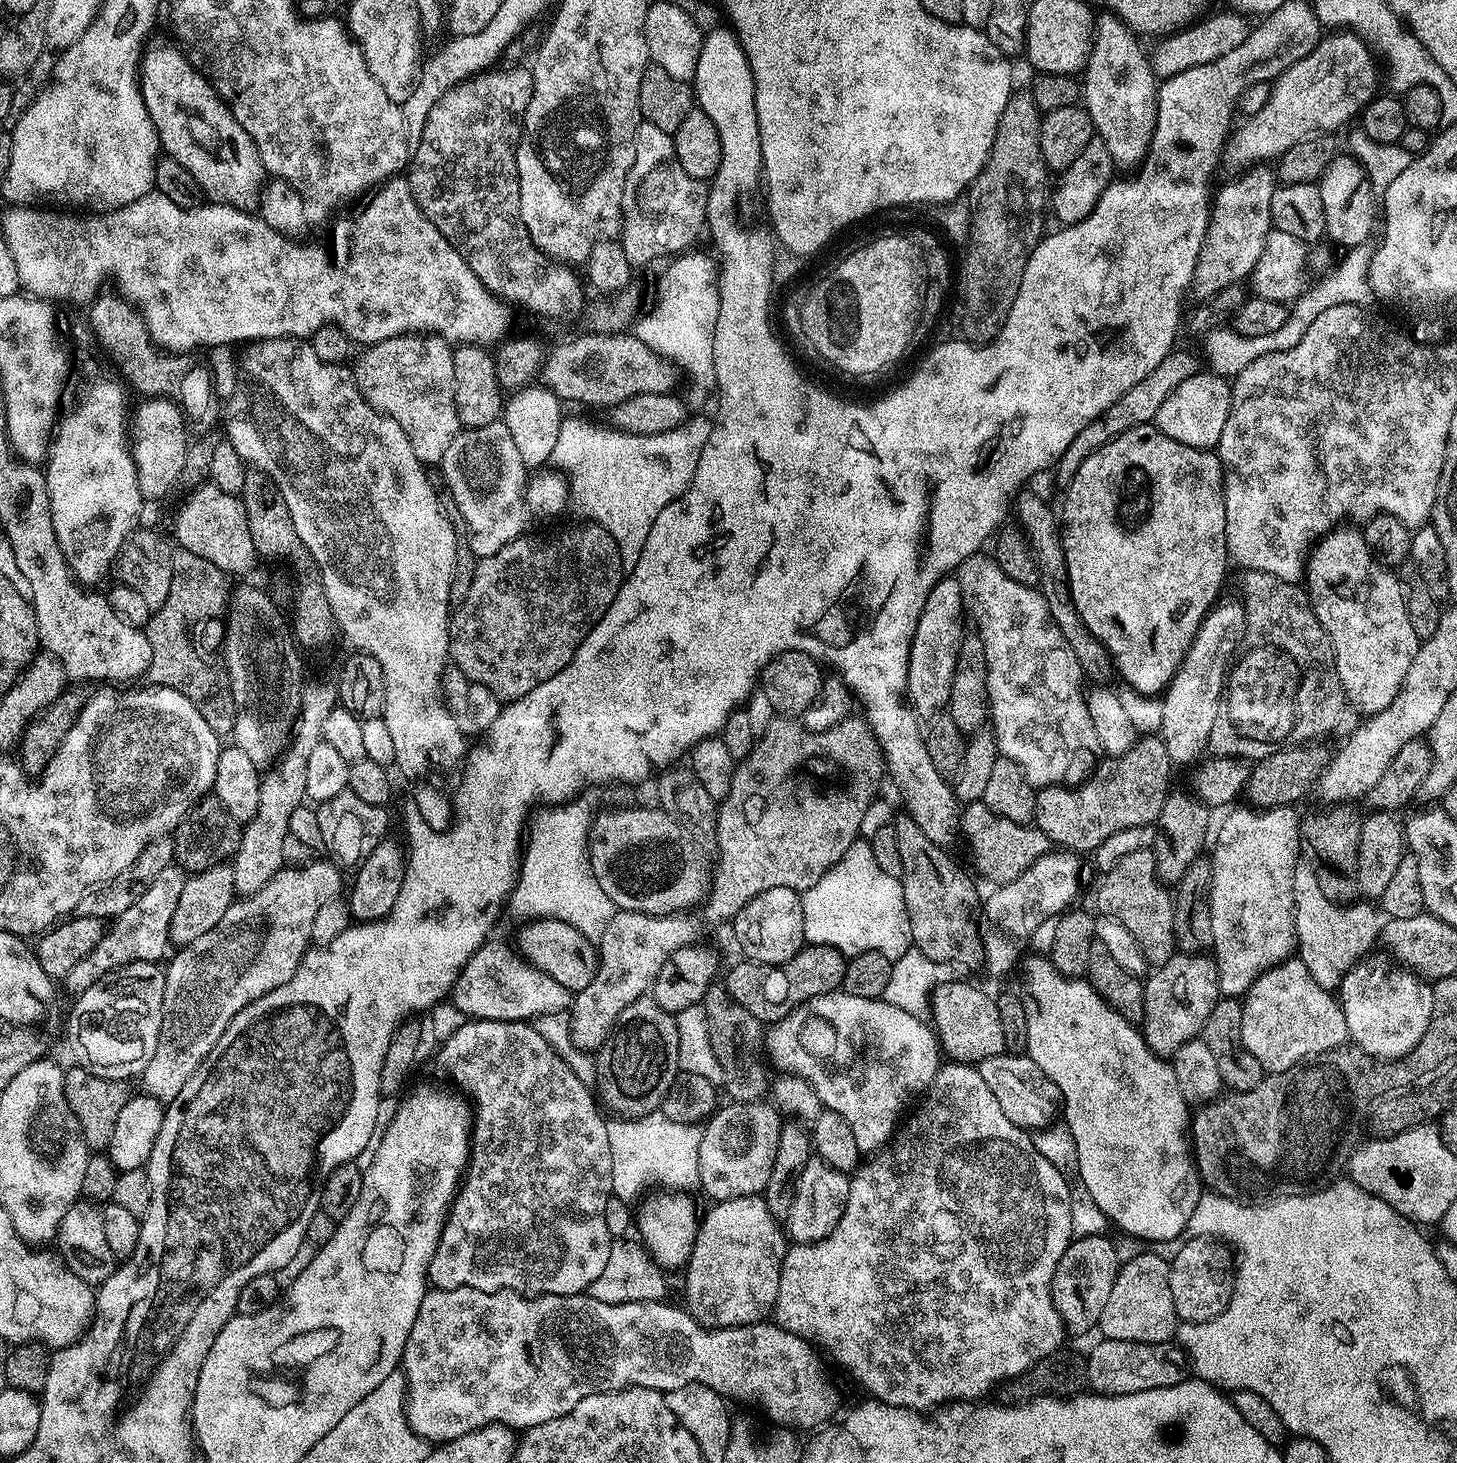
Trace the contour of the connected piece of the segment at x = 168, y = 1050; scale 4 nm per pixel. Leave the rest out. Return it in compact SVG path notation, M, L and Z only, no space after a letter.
M328 858L314 860L310 864L281 868L270 882L266 882L266 886L262 886L262 890L258 890L253 896L233 900L230 910L222 914L214 930L206 930L206 934L198 938L198 942L183 945L177 951L180 953L167 961L158 1046L154 1046L154 1054L142 1069L143 1091L147 1095L153 1096L165 1106L174 1098L178 1098L190 1074L198 1070L198 1066L204 1061L206 1054L210 1054L218 1038L222 1038L234 1014L238 1014L238 1010L242 1010L262 994L290 982L290 978L298 970L301 958L310 947L314 914L318 914L325 902L335 900L341 895L339 871L341 872L341 869Z

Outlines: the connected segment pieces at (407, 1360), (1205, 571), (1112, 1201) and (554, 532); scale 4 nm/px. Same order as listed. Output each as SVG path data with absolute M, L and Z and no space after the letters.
M432 1288L424 1293L422 1306L418 1306L418 1318L414 1318L414 1327L410 1329L410 1338L406 1338L402 1371L406 1385L408 1425L423 1440L447 1442L454 1438L462 1438L462 1434L470 1434L474 1430L485 1428L491 1424L504 1424L513 1430L533 1428L542 1422L562 1418L562 1414L574 1410L574 1406L578 1406L578 1402L582 1402L582 1398L590 1398L590 1394L602 1394L603 1392L613 1392L623 1388L652 1388L656 1392L667 1394L687 1384L695 1383L710 1386L710 1390L714 1390L729 1401L741 1400L744 1404L757 1404L772 1419L769 1421L773 1425L793 1430L816 1427L816 1429L819 1429L821 1426L827 1425L841 1411L840 1392L836 1389L836 1384L832 1381L827 1366L824 1365L825 1357L809 1341L802 1339L798 1334L787 1332L785 1328L781 1328L775 1322L747 1324L741 1328L714 1328L709 1330L697 1324L696 1319L683 1307L675 1308L674 1305L666 1303L659 1300L642 1300L640 1302L626 1302L625 1304L611 1304L610 1302L598 1302L598 1298L587 1294L578 1296L529 1296L523 1292L507 1290L487 1292L486 1290L474 1290L473 1288Z
M1155 423L1143 424L1134 430L1126 430L1121 432L1119 436L1109 442L1106 446L1102 446L1094 454L1090 454L1090 458L1086 458L1086 462L1082 462L1082 466L1078 466L1078 474L1074 474L1074 478L1066 485L1064 496L1064 516L1062 512L1062 523L1060 524L1060 541L1064 547L1066 554L1066 570L1068 571L1068 585L1070 586L1070 594L1074 606L1078 610L1078 614L1082 618L1082 622L1086 622L1086 626L1090 630L1090 634L1094 634L1094 638L1098 638L1102 642L1102 646L1106 646L1106 650L1112 655L1112 663L1118 676L1121 676L1131 687L1131 691L1141 692L1144 696L1156 696L1163 693L1167 689L1168 683L1176 677L1176 671L1180 668L1180 663L1184 661L1184 655L1188 652L1192 640L1196 636L1196 632L1200 629L1200 624L1208 615L1210 609L1217 603L1216 595L1220 592L1220 587L1224 584L1224 575L1230 569L1230 557L1228 547L1226 546L1226 502L1224 501L1224 469L1220 466L1220 457L1215 451L1205 450L1203 448L1195 448L1194 446L1182 446L1182 442L1174 442L1174 438L1166 438L1166 434L1162 434L1162 430L1156 428Z
M1040 954L1029 955L1024 964L1023 1002L1026 1010L1026 1038L1028 1039L1028 1055L1033 1062L1058 1086L1062 1101L1062 1120L1070 1130L1076 1147L1076 1172L1080 1176L1079 1183L1094 1198L1098 1208L1107 1219L1117 1224L1124 1232L1137 1236L1140 1240L1176 1240L1185 1235L1190 1214L1194 1214L1194 1206L1198 1206L1198 1198L1202 1195L1202 1181L1196 1171L1196 1161L1190 1139L1190 1105L1188 1099L1178 1090L1178 1078L1174 1074L1171 1063L1165 1057L1156 1055L1152 1047L1144 1040L1143 1031L1137 1025L1131 1024L1122 1014L1118 1014L1104 1003L1087 979L1067 978L1056 969L1051 959Z
M579 523L568 524L565 528L552 528L549 532L536 532L533 536L521 534L517 540L511 540L509 544L502 546L498 554L479 557L476 561L474 578L470 582L470 590L466 590L466 598L451 613L448 626L448 655L451 663L456 664L458 670L462 670L462 674L466 674L469 682L486 686L486 690L490 690L490 694L494 694L501 702L511 702L522 698L530 694L534 686L542 686L546 678L554 678L554 674L558 674L558 670L562 670L570 662L570 658L574 658L578 646L584 641L593 624L604 617L610 602L614 602L618 594L620 583L624 581L626 575L624 557L616 539L601 524Z

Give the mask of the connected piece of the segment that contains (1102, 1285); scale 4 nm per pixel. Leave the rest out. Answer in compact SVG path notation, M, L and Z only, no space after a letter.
M1104 1234L1075 1237L1054 1270L1052 1301L1071 1335L1073 1332L1076 1336L1084 1336L1099 1325L1106 1298L1110 1298L1110 1290L1114 1290L1114 1278L1122 1260L1116 1257L1115 1246L1106 1237Z

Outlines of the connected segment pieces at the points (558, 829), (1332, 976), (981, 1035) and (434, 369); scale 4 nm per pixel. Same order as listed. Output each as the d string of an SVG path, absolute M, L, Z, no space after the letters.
M581 794L567 804L548 806L535 813L526 838L526 849L522 854L520 877L516 879L506 908L520 922L566 922L574 926L574 930L586 934L586 938L599 942L602 934L606 934L610 918L618 909L606 890L598 886L598 878L594 878L588 861L588 833L592 830L594 819L590 797Z
M1299 859L1294 866L1294 906L1296 907L1296 952L1310 970L1310 978L1318 986L1329 990L1339 989L1344 976L1372 947L1377 946L1383 934L1386 917L1372 902L1335 904L1322 894L1312 863Z
M948 980L932 991L930 1020L943 1055L957 1064L979 1065L981 1060L994 1058L1005 1051L1002 1018L998 1018L995 999L964 980Z
M409 334L367 345L354 360L356 385L366 402L402 426L414 454L425 466L439 465L450 442L462 431L454 406L453 351L453 345L441 336Z

